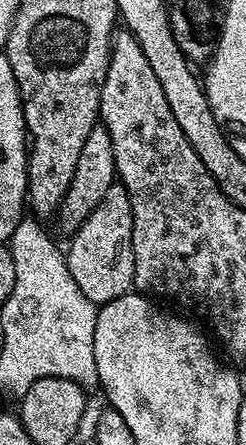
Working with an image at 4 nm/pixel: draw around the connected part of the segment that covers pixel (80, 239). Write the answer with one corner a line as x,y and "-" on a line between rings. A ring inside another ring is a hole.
115,183
97,203
94,210
69,238
70,250
65,250
66,266
76,279
76,287
96,307
107,305
112,299
131,292
134,284
134,252
132,251
132,203
128,191

